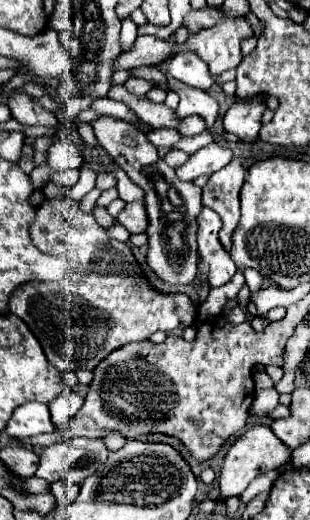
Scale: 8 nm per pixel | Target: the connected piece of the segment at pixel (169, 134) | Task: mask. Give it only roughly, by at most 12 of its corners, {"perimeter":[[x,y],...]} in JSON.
{"perimeter":[[173,128],[147,134],[157,148],[173,148],[183,134]]}

